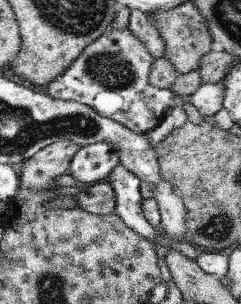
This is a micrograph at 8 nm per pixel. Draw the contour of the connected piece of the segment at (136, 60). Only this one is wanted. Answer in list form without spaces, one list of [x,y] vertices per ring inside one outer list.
[[[109,26],[97,40],[93,40],[83,48],[82,53],[73,60],[67,70],[61,72],[42,89],[51,98],[85,104],[97,114],[115,120],[137,134],[147,133],[157,126],[157,122],[169,108],[180,106],[184,102],[192,104],[204,119],[211,119],[211,116],[222,107],[221,81],[199,85],[191,96],[184,99],[173,96],[169,89],[151,86],[147,82],[147,74],[153,60],[145,46],[127,28],[113,30]]]

